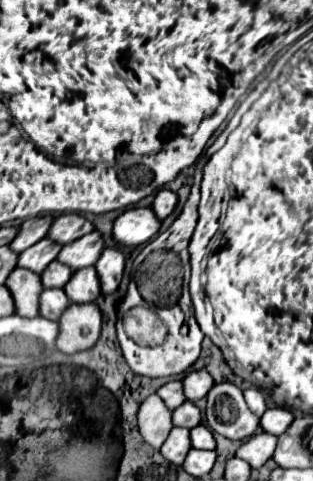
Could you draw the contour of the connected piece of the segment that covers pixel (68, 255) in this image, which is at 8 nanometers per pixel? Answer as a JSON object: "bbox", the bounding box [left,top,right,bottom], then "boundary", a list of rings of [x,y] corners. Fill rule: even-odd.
{"bbox":[58,231,104,271],"boundary":[[[92,231],[68,245],[62,247],[62,251],[58,253],[58,261],[68,265],[72,271],[82,269],[82,267],[92,267],[100,253],[104,249],[104,241],[102,235],[98,231]]]}

